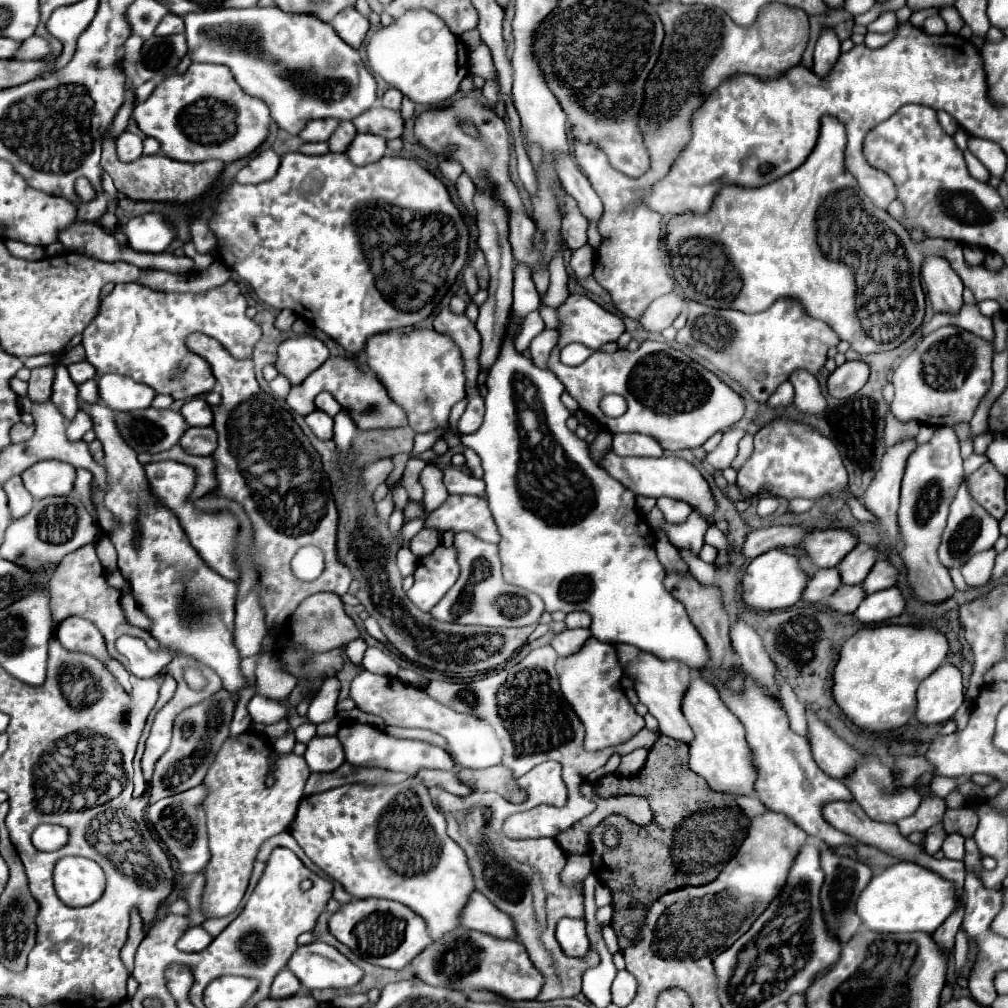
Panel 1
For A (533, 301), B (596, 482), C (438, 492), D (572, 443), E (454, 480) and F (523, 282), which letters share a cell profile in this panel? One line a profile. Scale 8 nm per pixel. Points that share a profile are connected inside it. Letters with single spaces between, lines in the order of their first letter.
A F
B D
C
E

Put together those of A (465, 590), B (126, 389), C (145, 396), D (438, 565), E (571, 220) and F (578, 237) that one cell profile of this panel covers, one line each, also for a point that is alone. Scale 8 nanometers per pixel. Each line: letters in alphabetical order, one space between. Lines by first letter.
A
B C
D
E F

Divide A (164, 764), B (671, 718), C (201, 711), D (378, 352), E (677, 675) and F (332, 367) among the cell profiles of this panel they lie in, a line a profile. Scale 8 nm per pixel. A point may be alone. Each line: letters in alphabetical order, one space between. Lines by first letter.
A C
B E
D
F

